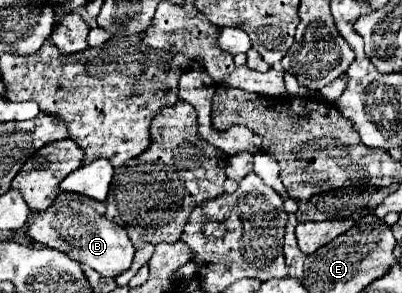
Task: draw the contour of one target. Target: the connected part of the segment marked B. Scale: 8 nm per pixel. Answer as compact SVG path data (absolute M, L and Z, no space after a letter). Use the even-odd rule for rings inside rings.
M72 197L56 199L52 207L48 207L48 211L30 211L26 223L26 235L52 249L64 251L66 255L70 255L70 259L76 259L78 263L92 267L100 275L108 275L108 277L116 277L124 273L134 257L134 247L124 227L96 213L90 205L82 203L80 199L72 199Z

